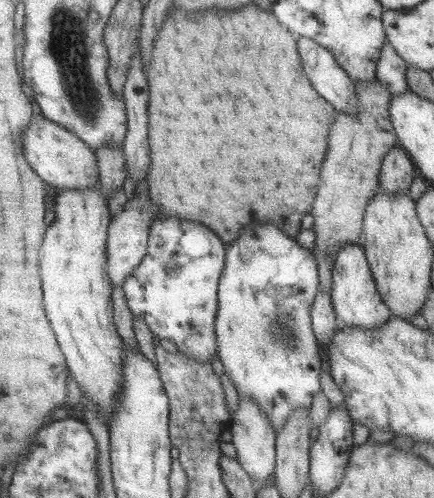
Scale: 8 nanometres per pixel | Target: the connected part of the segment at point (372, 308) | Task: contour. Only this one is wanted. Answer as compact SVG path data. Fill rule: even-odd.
M363 245L344 246L336 255L333 266L333 283L329 294L335 315L338 315L338 319L342 319L347 327L375 329L384 325L393 316L376 290L376 282L368 265Z

